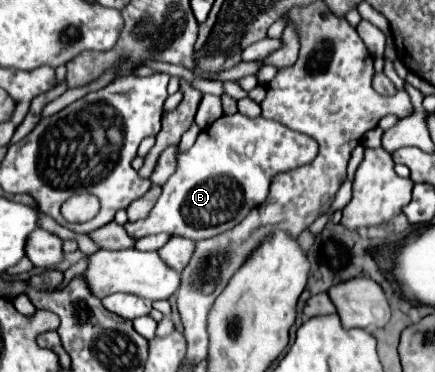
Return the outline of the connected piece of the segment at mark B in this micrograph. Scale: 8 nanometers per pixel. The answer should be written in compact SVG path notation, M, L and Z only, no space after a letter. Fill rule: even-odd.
M240 112L232 116L222 116L212 126L208 126L206 130L198 134L194 146L186 154L178 152L178 170L162 186L162 194L158 202L154 204L150 216L138 222L126 222L124 230L128 232L128 236L136 240L148 234L158 234L158 232L164 232L170 236L184 236L190 240L212 238L220 232L234 228L240 220L246 218L246 214L252 208L256 208L258 204L266 200L272 176L280 172L288 172L296 166L308 164L316 158L316 154L318 154L318 146L310 136L288 130L286 126L280 126L278 122L266 120L262 116L246 118Z

